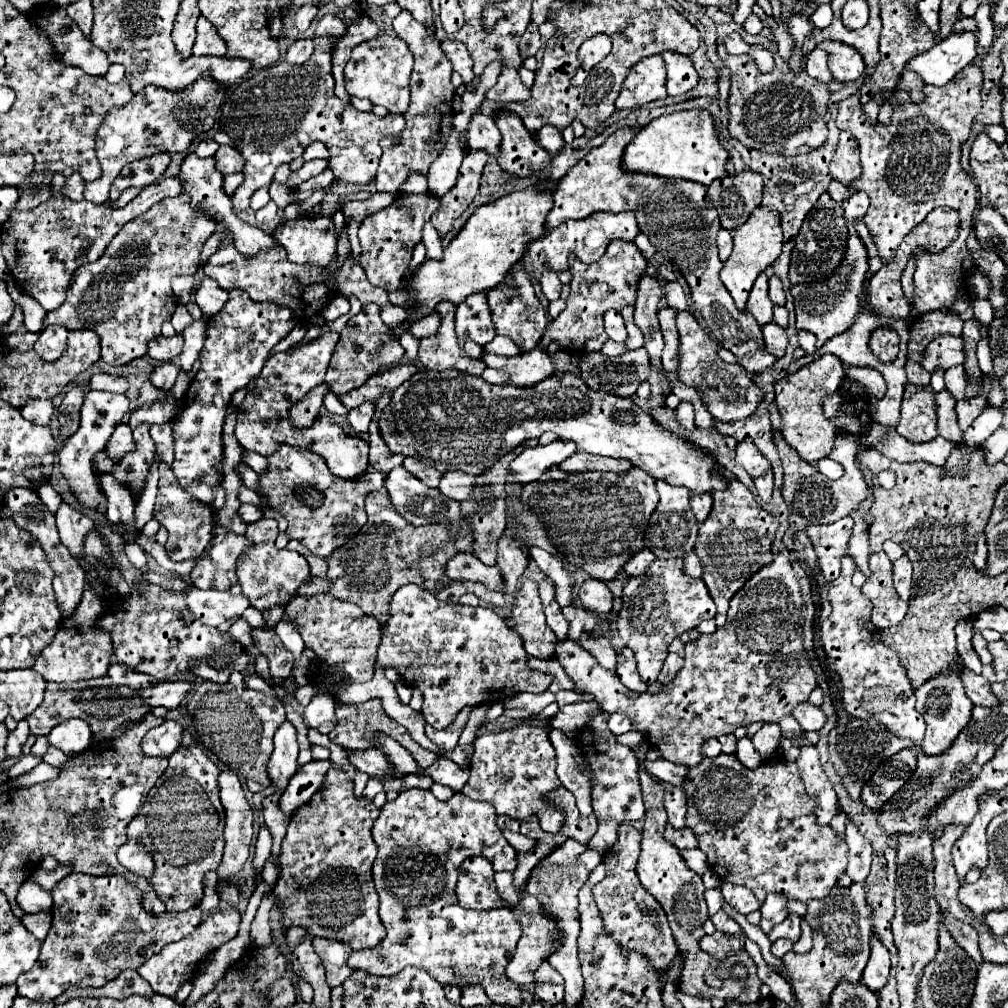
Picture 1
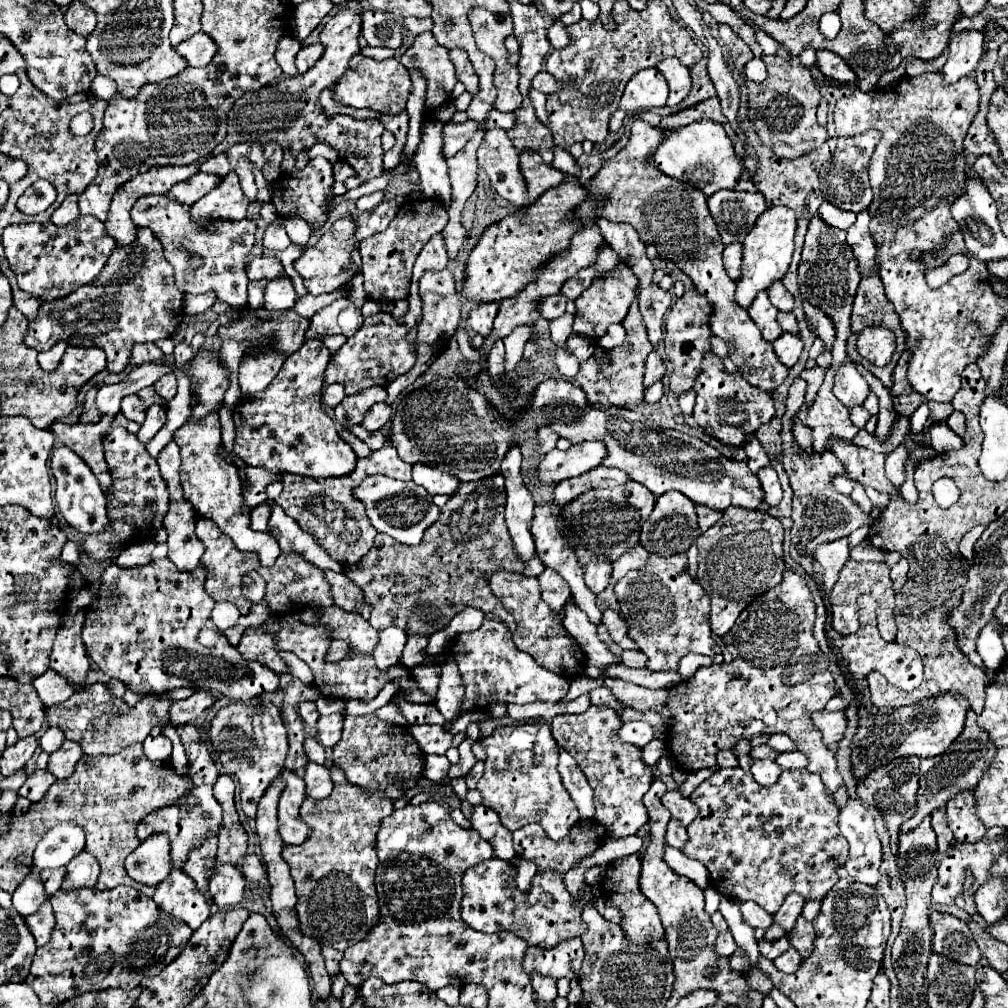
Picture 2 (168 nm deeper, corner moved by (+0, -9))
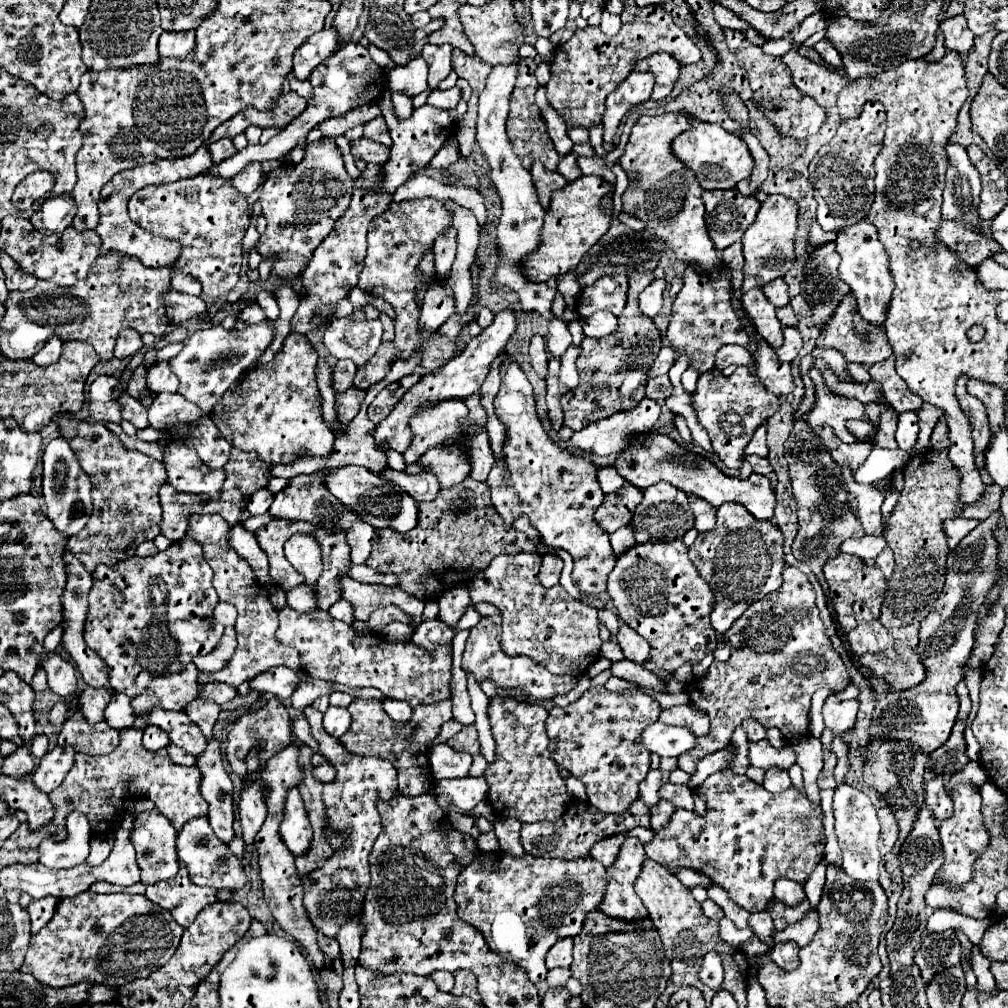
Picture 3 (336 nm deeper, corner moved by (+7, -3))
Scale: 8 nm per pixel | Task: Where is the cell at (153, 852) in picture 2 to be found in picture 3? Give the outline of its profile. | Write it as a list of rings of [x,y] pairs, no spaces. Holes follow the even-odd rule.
[[[143,812],[133,822],[133,834],[131,834],[135,852],[137,852],[137,864],[141,870],[141,882],[143,884],[155,884],[167,878],[173,878],[179,870],[177,862],[177,848],[175,848],[175,830],[171,822],[161,812]]]

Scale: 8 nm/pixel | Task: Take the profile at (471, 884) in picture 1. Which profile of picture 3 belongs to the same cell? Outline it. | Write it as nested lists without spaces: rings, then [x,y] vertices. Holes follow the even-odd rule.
[[[497,850],[497,852],[481,852],[465,870],[461,870],[461,876],[455,886],[455,902],[459,918],[481,930],[489,948],[493,948],[507,960],[511,958],[525,970],[527,978],[533,984],[539,984],[547,976],[545,954],[549,952],[549,948],[557,940],[581,932],[585,916],[597,910],[599,902],[603,900],[605,886],[607,886],[605,866],[593,860],[591,856],[579,860],[535,858],[531,854],[513,858],[507,852]]]

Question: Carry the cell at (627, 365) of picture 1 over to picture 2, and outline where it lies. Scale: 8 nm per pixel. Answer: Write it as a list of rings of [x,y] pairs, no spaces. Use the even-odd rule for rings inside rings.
[[[652,352],[646,360],[646,374],[644,374],[644,386],[652,386],[654,382],[662,380],[666,374],[666,366],[664,366],[664,360],[658,352]]]

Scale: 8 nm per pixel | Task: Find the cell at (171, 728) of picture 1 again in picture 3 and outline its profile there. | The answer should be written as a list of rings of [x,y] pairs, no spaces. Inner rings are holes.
[[[147,726],[143,732],[143,746],[147,750],[161,750],[169,744],[169,736],[165,730],[157,728],[157,726]]]

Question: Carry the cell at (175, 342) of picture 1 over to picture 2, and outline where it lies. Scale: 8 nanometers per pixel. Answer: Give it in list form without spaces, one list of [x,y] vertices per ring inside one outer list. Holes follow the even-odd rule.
[[[136,344],[132,348],[130,364],[138,366],[138,364],[144,364],[144,362],[156,362],[156,360],[162,360],[162,358],[164,358],[164,354],[156,344]]]

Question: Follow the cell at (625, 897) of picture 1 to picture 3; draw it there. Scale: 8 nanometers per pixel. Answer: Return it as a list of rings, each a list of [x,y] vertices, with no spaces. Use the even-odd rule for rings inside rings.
[[[627,838],[617,854],[615,864],[607,868],[607,892],[599,908],[601,912],[621,920],[635,920],[647,916],[645,906],[633,890],[633,882],[641,872],[643,860],[643,844],[637,838]]]

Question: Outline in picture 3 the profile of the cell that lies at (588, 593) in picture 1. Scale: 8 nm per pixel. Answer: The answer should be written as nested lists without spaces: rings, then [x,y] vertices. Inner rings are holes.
[[[627,624],[619,626],[617,632],[617,642],[625,654],[627,660],[635,660],[635,662],[645,662],[649,658],[649,642],[645,638],[641,638],[633,628],[629,628]]]

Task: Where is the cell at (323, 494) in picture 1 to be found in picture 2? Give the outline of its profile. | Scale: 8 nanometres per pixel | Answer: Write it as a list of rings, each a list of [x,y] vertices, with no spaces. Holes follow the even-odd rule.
[[[386,446],[382,450],[372,452],[370,458],[362,458],[356,462],[354,470],[340,478],[304,478],[294,474],[284,474],[282,484],[284,492],[276,498],[276,504],[282,506],[282,510],[292,516],[298,526],[304,532],[312,532],[312,536],[318,540],[318,544],[338,562],[342,564],[356,564],[374,544],[376,528],[368,522],[368,516],[364,516],[364,506],[352,498],[352,486],[358,486],[366,476],[372,474],[384,474],[398,480],[410,480],[412,478],[412,466],[402,462],[394,446]]]

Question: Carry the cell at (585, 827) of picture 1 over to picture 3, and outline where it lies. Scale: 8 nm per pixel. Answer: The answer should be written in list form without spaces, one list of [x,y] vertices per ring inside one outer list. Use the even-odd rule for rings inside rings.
[[[637,800],[629,814],[621,816],[605,816],[597,812],[591,804],[577,802],[569,804],[565,818],[557,822],[535,822],[535,824],[523,824],[521,826],[521,844],[527,854],[533,854],[537,858],[565,858],[565,860],[577,860],[577,856],[589,856],[589,850],[595,842],[609,838],[619,832],[627,832],[635,826],[649,828],[649,810],[643,808],[643,804]]]

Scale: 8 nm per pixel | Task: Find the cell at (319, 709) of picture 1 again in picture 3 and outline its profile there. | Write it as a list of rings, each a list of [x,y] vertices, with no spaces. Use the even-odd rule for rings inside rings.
[[[329,706],[327,712],[323,714],[323,728],[333,738],[339,738],[341,734],[345,734],[349,724],[351,724],[351,714],[347,712],[347,708]]]

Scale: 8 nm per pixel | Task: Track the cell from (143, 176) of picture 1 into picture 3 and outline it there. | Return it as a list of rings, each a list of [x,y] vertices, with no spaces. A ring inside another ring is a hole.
[[[201,146],[191,156],[183,156],[183,158],[175,158],[175,160],[159,160],[159,162],[153,162],[153,164],[143,164],[143,166],[137,166],[133,170],[125,170],[125,172],[115,174],[113,180],[109,180],[109,184],[105,184],[105,188],[101,190],[101,198],[99,198],[101,220],[99,220],[95,230],[99,232],[99,236],[103,240],[101,254],[115,250],[119,254],[129,254],[129,256],[139,258],[145,266],[153,266],[153,268],[171,266],[173,260],[179,258],[181,246],[175,244],[175,242],[163,240],[159,236],[153,236],[151,232],[145,232],[141,226],[137,226],[127,214],[127,202],[143,186],[167,184],[167,182],[175,182],[175,180],[181,180],[181,178],[193,178],[193,176],[205,172],[211,166],[213,166],[213,162],[211,162],[209,150],[207,150],[207,146]]]

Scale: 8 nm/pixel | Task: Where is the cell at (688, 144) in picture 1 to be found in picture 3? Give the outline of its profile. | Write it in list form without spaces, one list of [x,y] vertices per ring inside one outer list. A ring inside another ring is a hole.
[[[693,122],[689,130],[685,130],[683,134],[679,134],[673,140],[671,148],[673,148],[673,154],[695,172],[703,190],[735,188],[735,184],[739,180],[747,178],[751,174],[751,168],[753,168],[753,158],[749,156],[745,142],[739,136],[721,128],[719,124]]]

